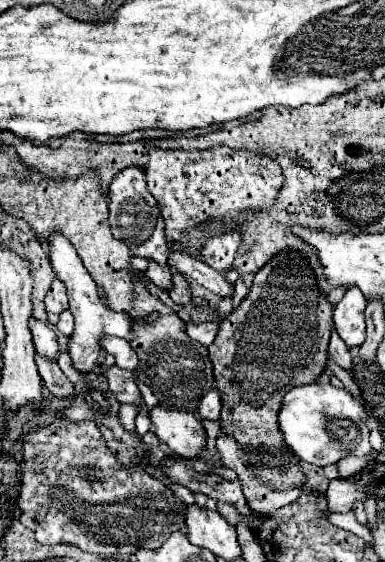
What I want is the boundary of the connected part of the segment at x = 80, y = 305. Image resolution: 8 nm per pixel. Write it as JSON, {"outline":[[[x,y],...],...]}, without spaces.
{"outline":[[[58,230],[52,232],[48,236],[48,250],[50,250],[50,262],[52,268],[56,272],[56,276],[66,284],[68,290],[68,300],[70,300],[70,308],[76,320],[74,332],[72,332],[72,340],[70,340],[70,358],[74,362],[74,366],[82,372],[90,372],[96,364],[96,358],[100,354],[100,336],[108,334],[108,336],[120,336],[130,340],[132,338],[132,326],[138,322],[136,318],[132,318],[128,312],[114,312],[108,310],[98,294],[96,294],[96,282],[92,280],[92,276],[88,274],[88,270],[84,268],[80,256],[76,254],[76,250],[72,248],[70,240],[64,238]]]}

